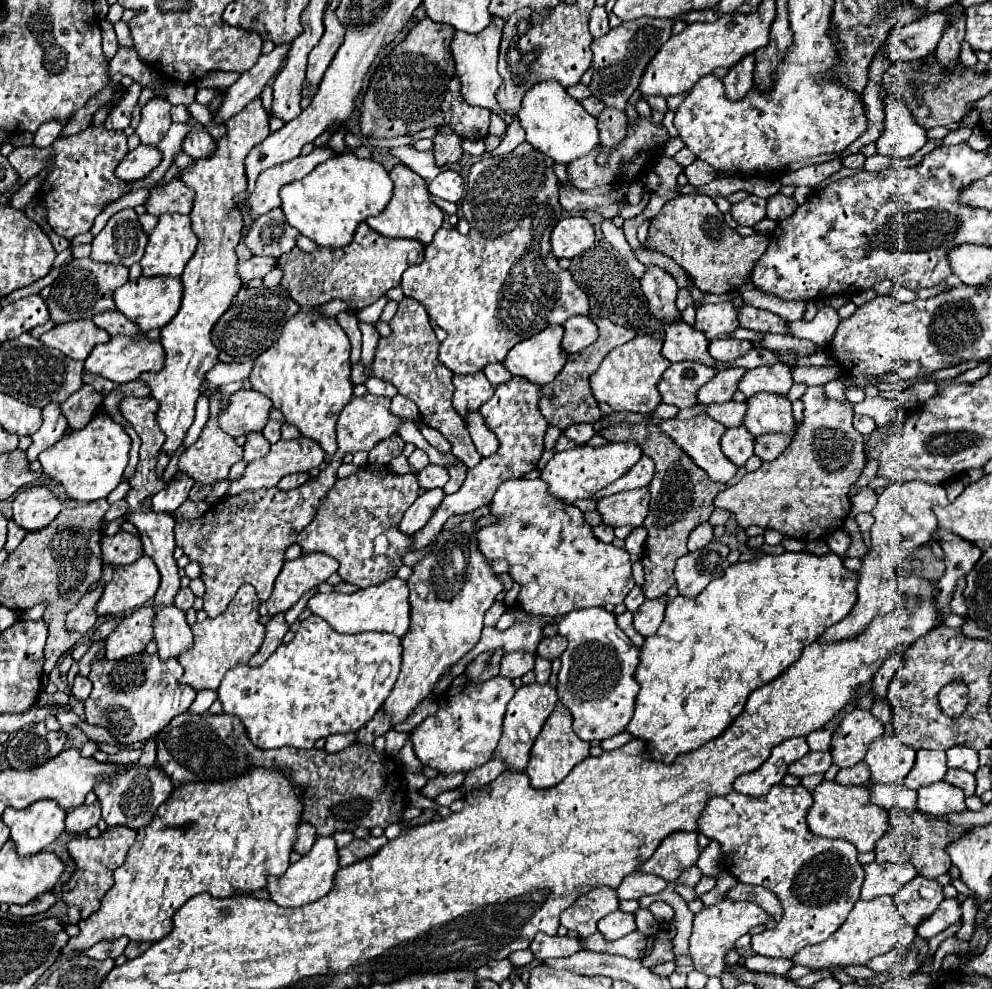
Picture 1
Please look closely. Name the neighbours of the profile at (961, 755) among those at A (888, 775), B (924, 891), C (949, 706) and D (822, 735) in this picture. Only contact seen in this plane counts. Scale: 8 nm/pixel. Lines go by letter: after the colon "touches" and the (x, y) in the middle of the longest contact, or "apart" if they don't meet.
A: apart
B: apart
C: apart
D: apart

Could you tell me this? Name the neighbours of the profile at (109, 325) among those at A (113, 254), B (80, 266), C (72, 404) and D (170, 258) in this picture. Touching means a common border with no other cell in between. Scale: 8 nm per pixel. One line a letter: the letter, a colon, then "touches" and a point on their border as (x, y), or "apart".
A: apart
B: touches (102, 312)
C: apart
D: apart

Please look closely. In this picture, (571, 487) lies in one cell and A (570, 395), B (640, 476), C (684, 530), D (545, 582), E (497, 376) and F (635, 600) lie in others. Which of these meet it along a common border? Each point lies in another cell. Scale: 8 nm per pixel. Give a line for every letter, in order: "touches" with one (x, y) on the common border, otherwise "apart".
A: apart
B: touches (619, 477)
C: touches (633, 442)
D: touches (553, 494)
E: apart
F: apart

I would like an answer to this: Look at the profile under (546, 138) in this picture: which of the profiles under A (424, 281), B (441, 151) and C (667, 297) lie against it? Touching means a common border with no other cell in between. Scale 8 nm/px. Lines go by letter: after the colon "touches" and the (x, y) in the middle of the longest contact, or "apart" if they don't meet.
A: touches (540, 151)
B: apart
C: apart

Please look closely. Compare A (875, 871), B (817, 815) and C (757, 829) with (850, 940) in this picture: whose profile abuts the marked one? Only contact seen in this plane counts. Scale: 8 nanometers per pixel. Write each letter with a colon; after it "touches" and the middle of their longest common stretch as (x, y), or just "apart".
A: touches (875, 897)
B: apart
C: touches (829, 935)

